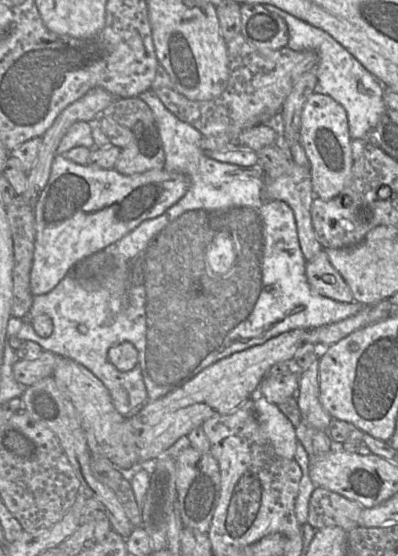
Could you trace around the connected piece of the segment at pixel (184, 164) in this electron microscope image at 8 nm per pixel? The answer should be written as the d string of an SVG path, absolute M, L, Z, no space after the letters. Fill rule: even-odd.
M147 90L138 95L151 109L165 153L164 169L169 172L183 174L189 181L185 195L163 214L143 221L139 226L126 234L121 240L106 247L104 251L112 258L111 273L102 280L77 280L69 273L51 291L43 295L34 296L28 314L22 318L23 326L16 336L23 341L34 341L43 350L52 352L59 357L74 360L90 370L101 382L111 383L120 374L119 370L108 360L108 351L111 347L124 342L132 343L138 351L138 365L147 391L147 402L155 401L174 389L191 380L198 373L210 365L253 346L260 345L269 339L294 329L315 329L332 323L342 321L357 314L361 305L358 303L342 303L316 294L309 286L306 275L306 260L299 244L294 212L283 201L265 201L263 199L264 170L260 163L250 167L242 167L229 163L222 163L211 159L201 149L200 140L203 135L193 126L179 120L161 102L158 96ZM45 314L53 322L53 332L49 337L40 337L33 329L31 321L38 315Z

